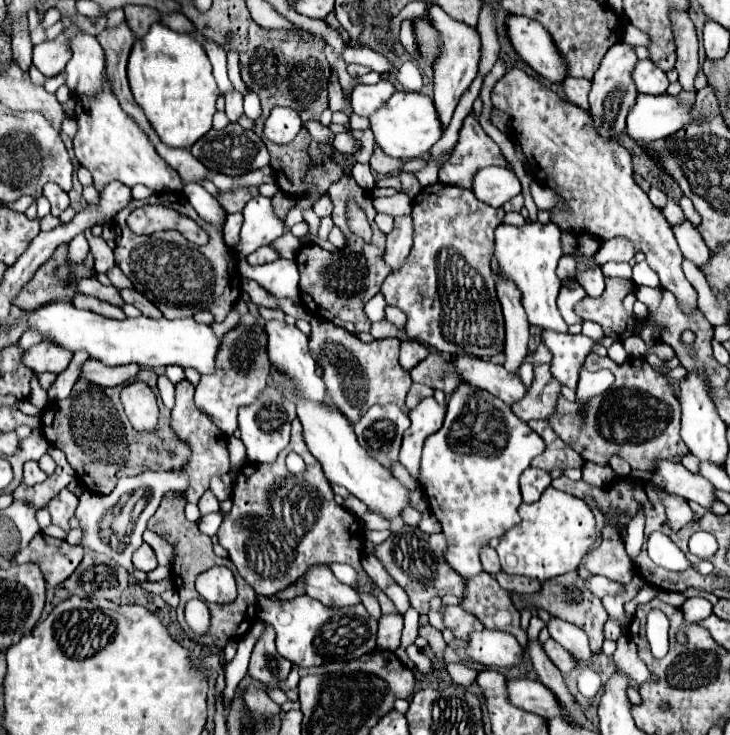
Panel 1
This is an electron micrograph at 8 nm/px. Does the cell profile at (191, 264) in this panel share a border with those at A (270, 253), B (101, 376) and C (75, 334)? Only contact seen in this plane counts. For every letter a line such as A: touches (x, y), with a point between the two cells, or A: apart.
A: apart
B: apart
C: touches (177, 318)

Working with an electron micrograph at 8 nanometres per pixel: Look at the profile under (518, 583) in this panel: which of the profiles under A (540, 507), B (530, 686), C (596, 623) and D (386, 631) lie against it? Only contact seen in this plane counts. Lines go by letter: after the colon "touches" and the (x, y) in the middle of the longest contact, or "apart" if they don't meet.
A: touches (522, 575)
B: apart
C: touches (533, 592)
D: apart

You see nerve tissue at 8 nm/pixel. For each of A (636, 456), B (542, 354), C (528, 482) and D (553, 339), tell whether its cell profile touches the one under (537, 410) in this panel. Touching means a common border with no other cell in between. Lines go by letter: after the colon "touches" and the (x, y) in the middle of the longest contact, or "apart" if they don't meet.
A: touches (556, 408)
B: touches (540, 363)
C: apart
D: touches (554, 376)

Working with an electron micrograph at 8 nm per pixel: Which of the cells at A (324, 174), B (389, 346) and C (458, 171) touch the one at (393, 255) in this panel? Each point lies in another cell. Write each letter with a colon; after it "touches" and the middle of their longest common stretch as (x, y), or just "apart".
A: apart
B: apart
C: apart

